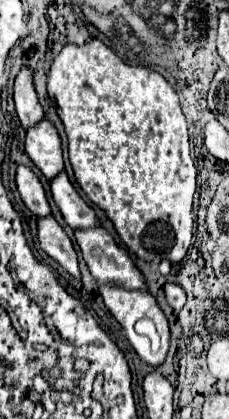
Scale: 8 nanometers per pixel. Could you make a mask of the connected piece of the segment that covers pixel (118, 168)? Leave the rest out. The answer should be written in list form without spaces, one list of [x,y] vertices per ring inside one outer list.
[[[93,38],[89,44],[67,44],[61,50],[49,70],[47,94],[55,100],[57,114],[67,132],[75,180],[87,198],[105,210],[121,242],[141,260],[181,262],[193,238],[191,206],[197,170],[191,160],[187,120],[173,86],[155,70],[125,64],[111,48]]]

